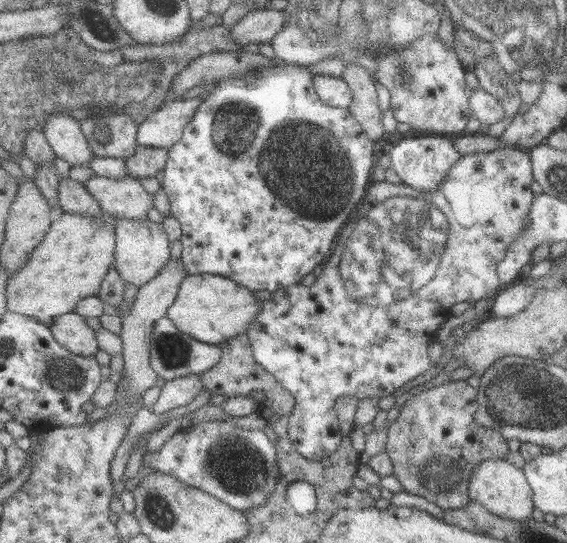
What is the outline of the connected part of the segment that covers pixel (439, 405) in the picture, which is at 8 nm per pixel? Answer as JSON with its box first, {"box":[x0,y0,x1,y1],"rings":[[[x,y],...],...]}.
{"box":[384,380,509,511],"rings":[[[445,380],[441,385],[431,387],[425,391],[421,391],[409,400],[405,401],[399,411],[397,418],[386,428],[386,444],[384,452],[392,462],[392,474],[401,483],[403,491],[412,495],[425,497],[428,501],[434,502],[444,511],[453,510],[465,506],[470,499],[465,494],[465,486],[457,486],[455,490],[449,492],[431,492],[427,490],[423,484],[403,484],[403,474],[409,476],[409,482],[415,478],[419,478],[419,468],[423,466],[423,460],[431,458],[431,456],[449,456],[453,462],[457,462],[461,476],[468,482],[470,472],[485,459],[504,459],[509,452],[507,442],[497,431],[493,429],[481,427],[474,421],[473,413],[477,410],[476,388],[471,387],[465,382]]]}

